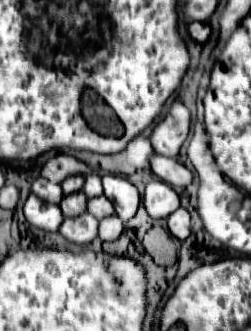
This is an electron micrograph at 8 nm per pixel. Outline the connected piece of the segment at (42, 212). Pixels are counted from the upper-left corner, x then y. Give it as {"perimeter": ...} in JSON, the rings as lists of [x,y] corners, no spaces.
{"perimeter":[[[29,195],[29,199],[25,201],[25,219],[37,227],[37,229],[43,229],[43,231],[57,231],[63,223],[63,215],[61,215],[61,209],[53,203],[47,203],[47,201],[41,201],[37,195]]]}

